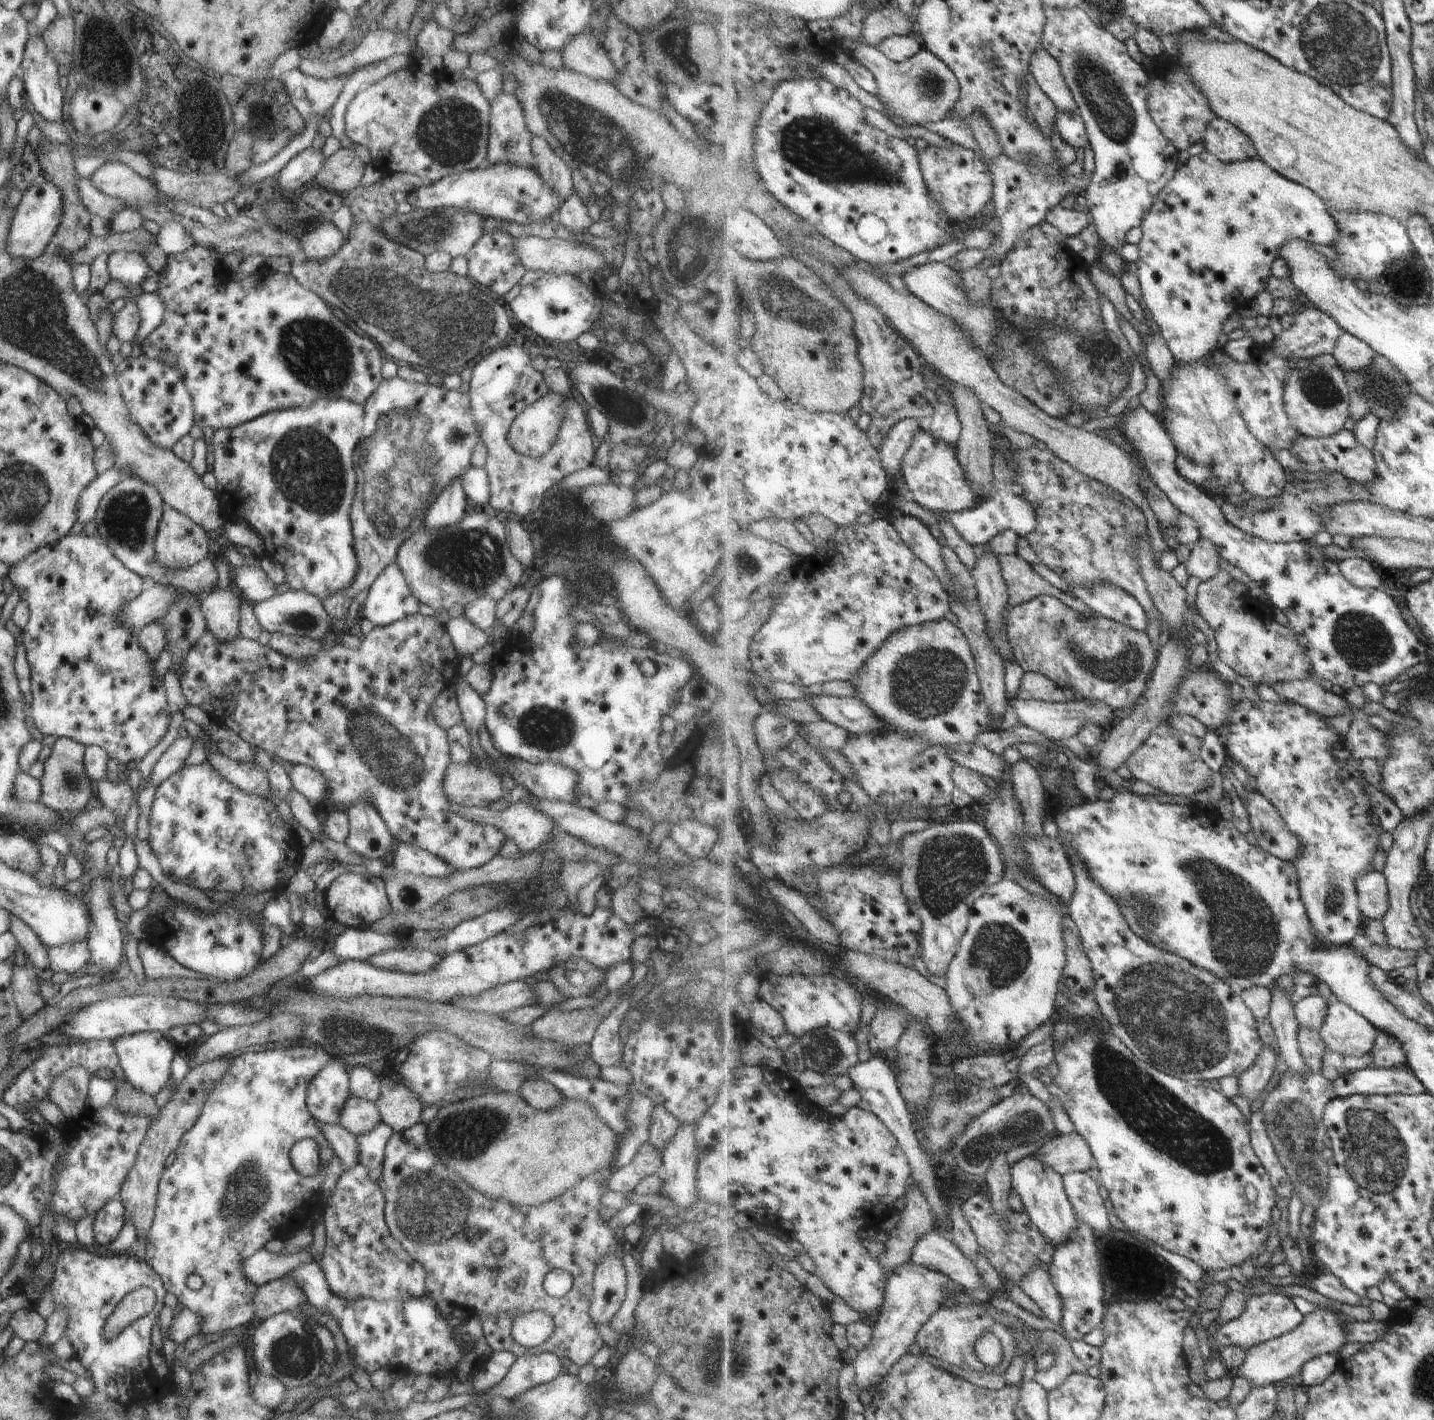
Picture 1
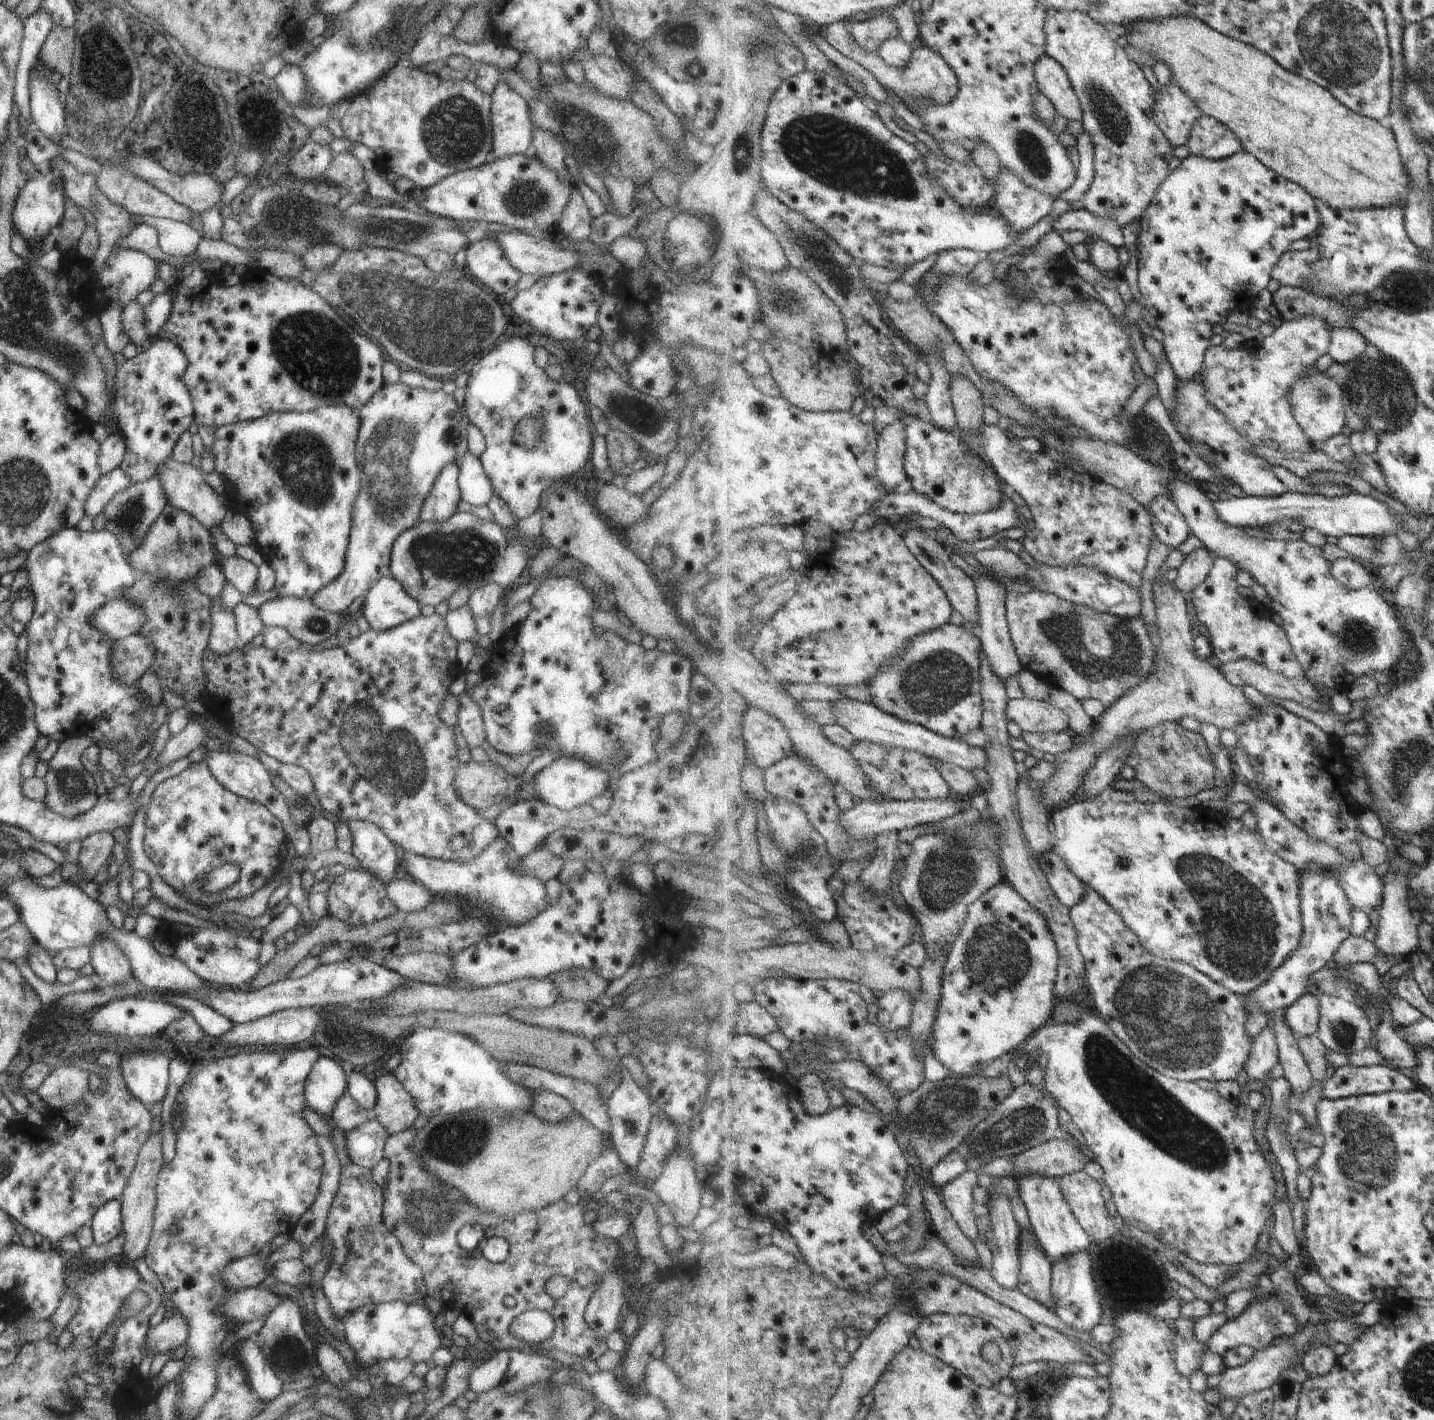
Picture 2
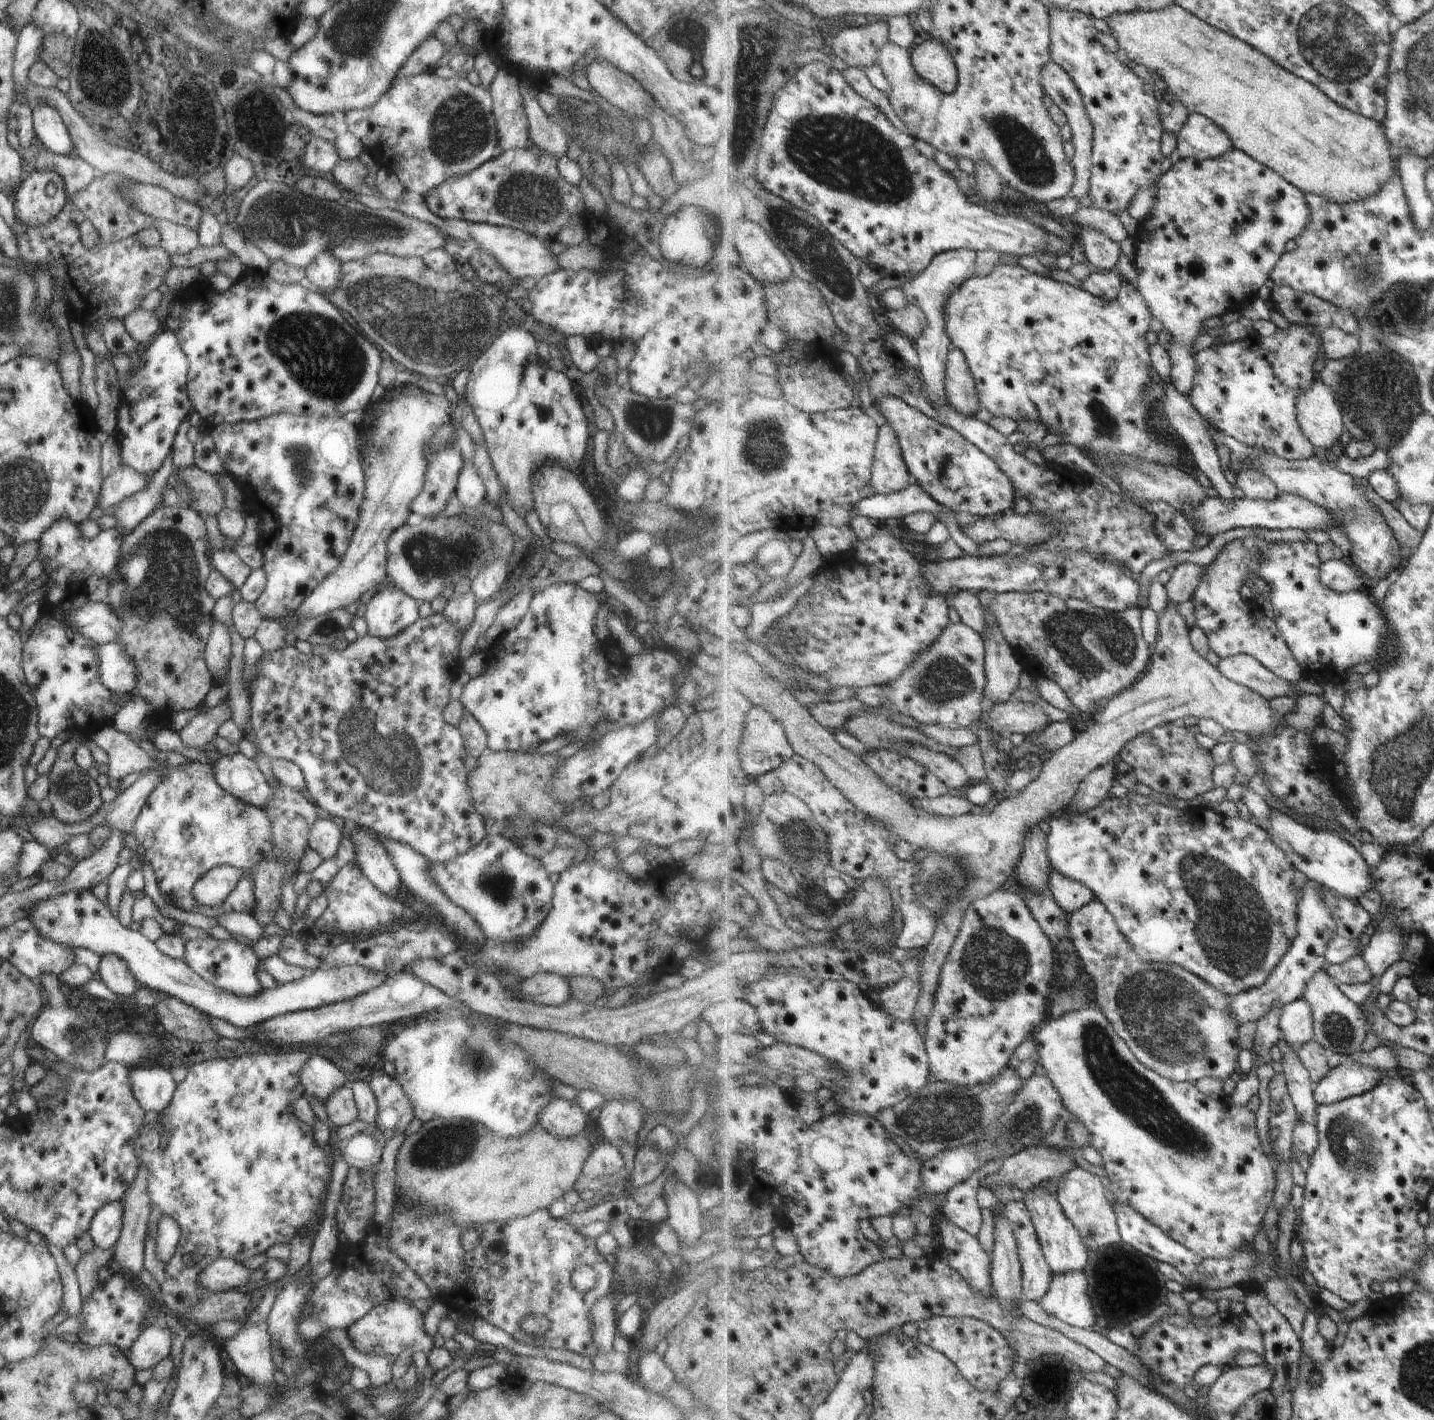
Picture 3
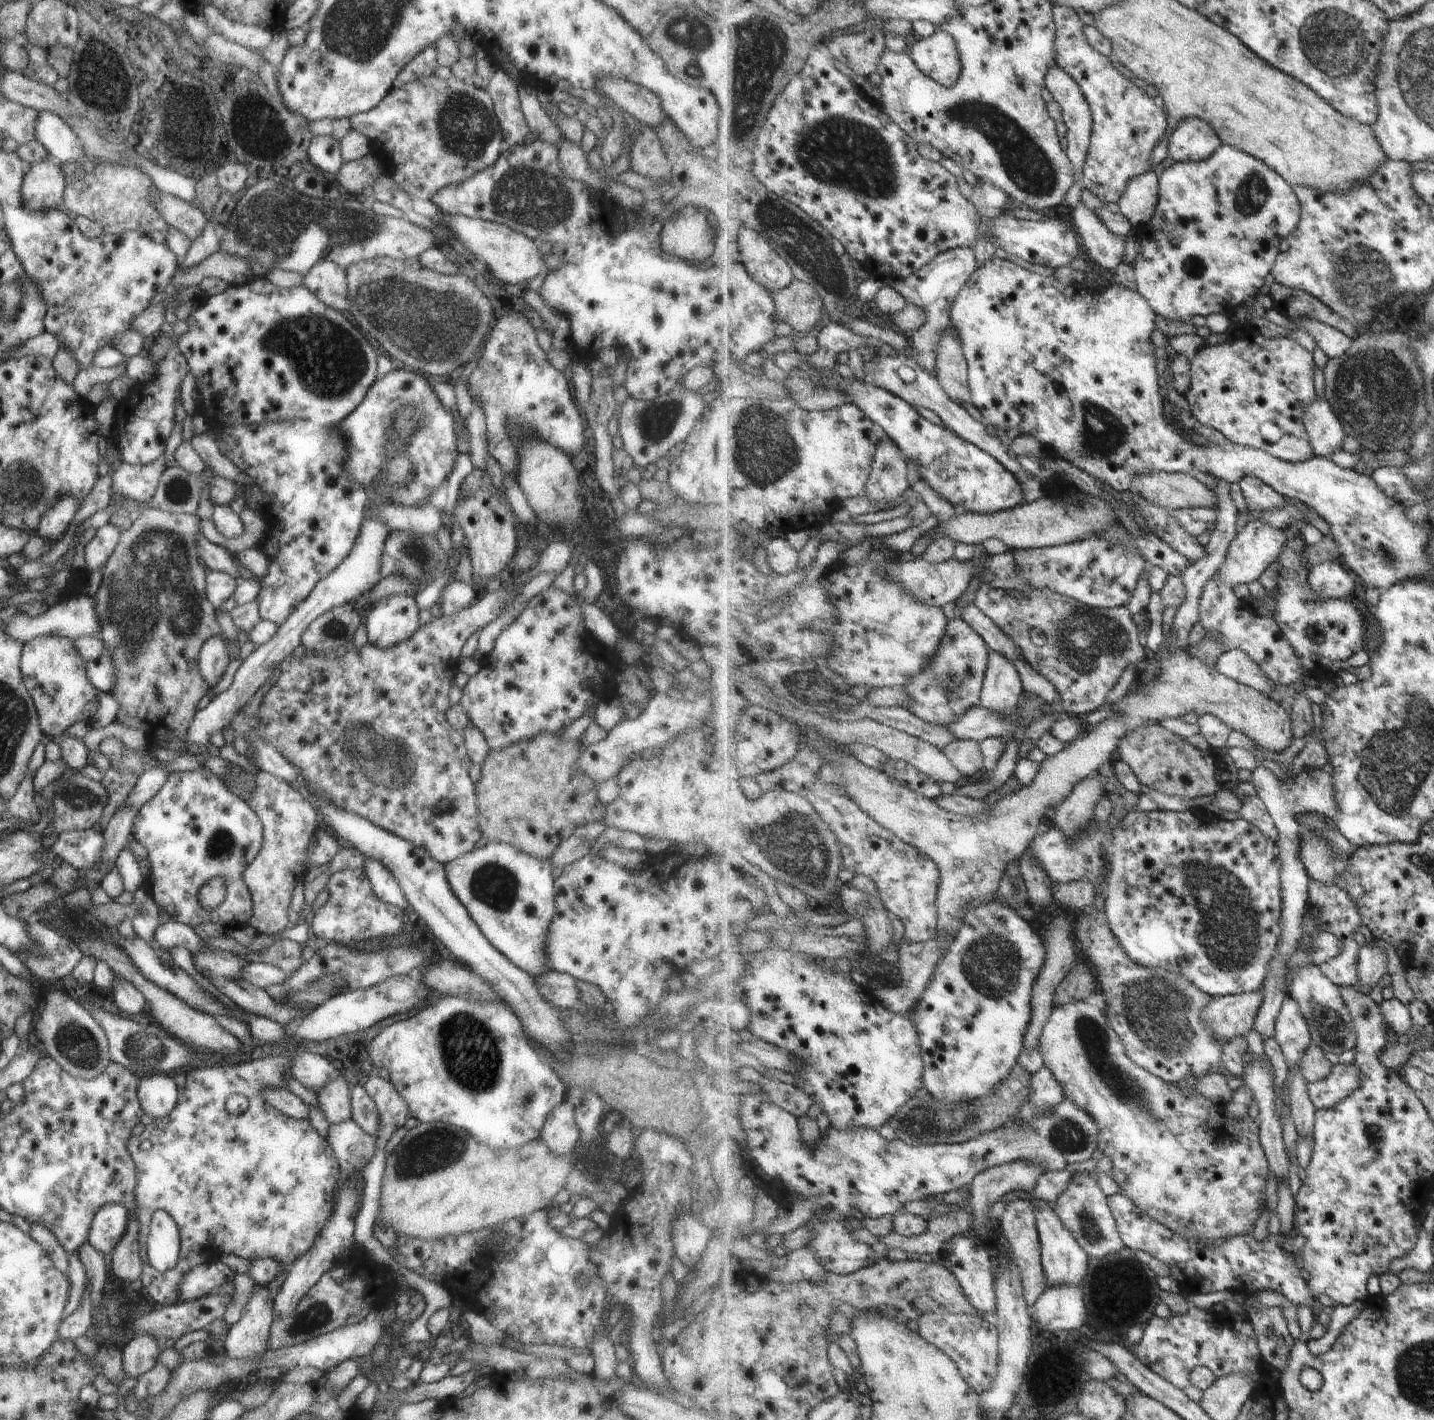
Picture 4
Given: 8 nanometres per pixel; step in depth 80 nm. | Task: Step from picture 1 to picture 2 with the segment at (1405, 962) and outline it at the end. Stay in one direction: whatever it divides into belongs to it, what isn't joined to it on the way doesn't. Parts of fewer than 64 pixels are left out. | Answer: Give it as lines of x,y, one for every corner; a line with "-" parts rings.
1351,935
1335,954
1335,961
1340,963
1371,963
1379,970
1377,972
1381,978
1386,977
1386,974
1397,966
1399,962
1407,960
1408,957
1388,957
1384,955
1375,942
1369,942
1364,937

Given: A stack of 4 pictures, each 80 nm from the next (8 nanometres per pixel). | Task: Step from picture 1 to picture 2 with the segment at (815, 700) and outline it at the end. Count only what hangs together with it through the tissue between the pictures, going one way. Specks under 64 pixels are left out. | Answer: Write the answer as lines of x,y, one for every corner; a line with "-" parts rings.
845,697
831,701
836,711
836,719
844,726
857,741
875,743
878,745
906,748
911,751
925,753
939,761
959,765
968,771
988,770
989,755
984,748
969,746
959,739
950,739
917,723
908,723
883,712
873,703
856,701

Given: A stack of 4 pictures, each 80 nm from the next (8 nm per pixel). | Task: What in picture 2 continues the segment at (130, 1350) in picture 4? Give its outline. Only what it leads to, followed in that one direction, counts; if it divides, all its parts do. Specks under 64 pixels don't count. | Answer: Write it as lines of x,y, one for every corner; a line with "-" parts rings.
175,1312
169,1318
163,1318
154,1328
146,1332
146,1354
148,1350
155,1354
174,1350
184,1343
188,1337
188,1324
186,1318

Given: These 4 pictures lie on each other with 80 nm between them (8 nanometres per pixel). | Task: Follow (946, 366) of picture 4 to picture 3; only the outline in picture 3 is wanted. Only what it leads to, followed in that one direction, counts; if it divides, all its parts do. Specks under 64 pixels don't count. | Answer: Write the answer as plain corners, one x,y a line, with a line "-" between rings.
951,347
946,373
946,393
951,406
965,418
974,417
983,406
976,380
960,348

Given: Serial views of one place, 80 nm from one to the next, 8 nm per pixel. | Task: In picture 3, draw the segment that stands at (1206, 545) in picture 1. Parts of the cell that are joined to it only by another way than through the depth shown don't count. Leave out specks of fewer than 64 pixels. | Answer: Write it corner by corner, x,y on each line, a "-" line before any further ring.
1193,562
1181,563
1171,570
1171,580
1164,586
1171,601
1192,601
1197,587
1204,579
1204,568

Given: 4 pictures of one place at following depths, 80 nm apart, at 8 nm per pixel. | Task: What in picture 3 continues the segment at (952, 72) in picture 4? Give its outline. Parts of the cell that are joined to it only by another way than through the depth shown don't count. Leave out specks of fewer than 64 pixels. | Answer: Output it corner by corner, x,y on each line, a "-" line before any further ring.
924,38
911,53
912,65
920,77
945,94
953,94
957,90
958,68
953,55
944,43

